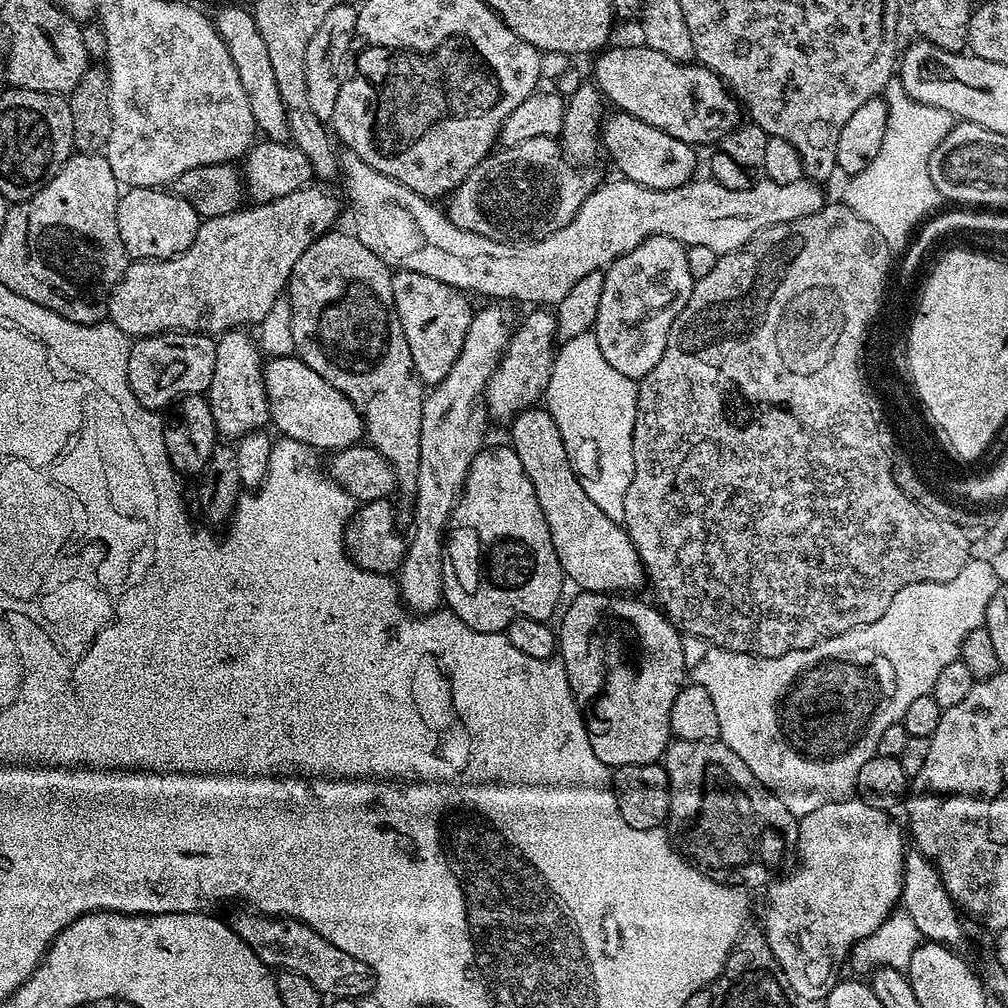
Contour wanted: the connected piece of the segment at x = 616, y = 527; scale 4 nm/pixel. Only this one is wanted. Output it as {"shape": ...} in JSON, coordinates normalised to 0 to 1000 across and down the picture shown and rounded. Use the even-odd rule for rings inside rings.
{"shape":[[[529,403],[514,410],[506,419],[508,437],[506,443],[514,450],[518,466],[530,482],[534,502],[542,514],[554,558],[561,572],[581,587],[623,589],[627,583],[640,582],[641,568],[629,538],[623,533],[623,525],[612,517],[601,514],[589,498],[585,498],[581,486],[568,470],[562,450],[558,431],[544,409],[543,404]]]}

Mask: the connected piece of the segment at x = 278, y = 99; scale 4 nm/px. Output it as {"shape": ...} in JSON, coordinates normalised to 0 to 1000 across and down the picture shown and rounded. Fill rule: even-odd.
{"shape":[[[230,4],[227,8],[218,8],[212,15],[214,33],[224,42],[224,50],[228,50],[228,58],[232,58],[232,67],[236,69],[236,77],[240,80],[240,87],[244,89],[244,97],[248,101],[248,113],[252,113],[255,132],[263,139],[286,139],[288,121],[284,121],[284,105],[280,105],[280,96],[276,89],[272,68],[268,63],[268,54],[264,51],[264,42],[260,42],[260,34],[256,34],[253,15],[236,5]]]}

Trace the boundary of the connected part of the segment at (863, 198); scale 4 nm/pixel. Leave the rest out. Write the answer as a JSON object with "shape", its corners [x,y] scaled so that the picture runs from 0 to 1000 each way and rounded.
{"shape":[[[886,77],[875,92],[876,98],[881,101],[881,116],[879,117],[879,133],[875,136],[875,149],[859,169],[855,169],[849,175],[840,176],[841,184],[837,187],[836,201],[840,202],[851,216],[859,216],[875,236],[879,236],[879,244],[887,252],[898,249],[907,237],[907,231],[932,207],[935,195],[923,177],[923,157],[927,149],[942,133],[946,116],[938,109],[931,105],[919,105],[919,101],[911,101],[903,97],[891,77]]]}

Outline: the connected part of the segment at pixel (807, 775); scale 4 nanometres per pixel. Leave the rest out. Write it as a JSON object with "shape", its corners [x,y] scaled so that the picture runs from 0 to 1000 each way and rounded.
{"shape":[[[964,554],[961,555],[958,563],[950,565],[950,569],[938,577],[911,577],[891,585],[883,601],[879,601],[879,609],[875,609],[875,613],[856,619],[853,623],[839,625],[834,631],[816,635],[800,645],[788,645],[775,651],[752,651],[744,647],[725,647],[723,643],[703,642],[701,644],[703,647],[696,648],[694,656],[688,663],[686,660],[685,675],[686,678],[696,681],[700,688],[704,688],[708,696],[708,705],[712,708],[714,733],[720,740],[724,740],[724,744],[728,744],[728,748],[732,748],[732,752],[736,752],[736,756],[740,756],[740,760],[744,760],[747,768],[767,783],[772,793],[782,802],[790,804],[795,798],[798,806],[812,804],[812,800],[819,800],[819,796],[839,794],[848,787],[851,764],[855,764],[855,760],[859,760],[859,756],[863,756],[863,752],[869,749],[871,732],[875,732],[875,727],[882,720],[896,715],[899,704],[903,701],[903,696],[907,696],[907,692],[925,688],[925,682],[932,666],[952,653],[952,642],[958,629],[975,623],[978,601],[982,601],[982,593],[986,593],[989,582],[990,576],[983,559]]]}

